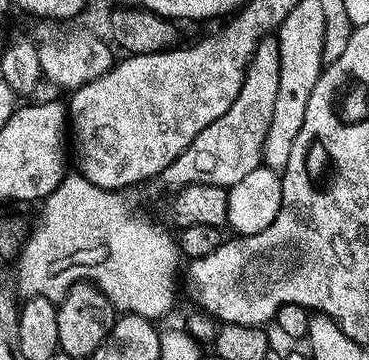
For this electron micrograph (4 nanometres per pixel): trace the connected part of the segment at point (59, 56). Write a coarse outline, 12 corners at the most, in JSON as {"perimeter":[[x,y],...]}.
{"perimeter":[[39,20],[43,78],[73,91],[116,56],[90,28]]}

